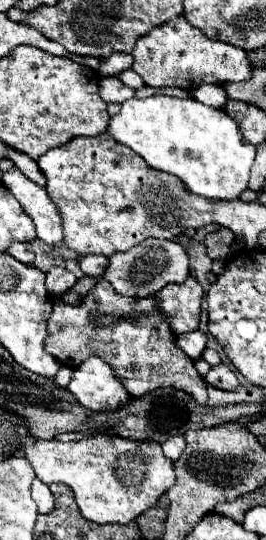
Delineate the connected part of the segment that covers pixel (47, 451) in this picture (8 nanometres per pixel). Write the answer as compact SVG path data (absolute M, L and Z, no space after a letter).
M97 433L79 441L35 441L25 447L37 478L45 485L65 483L73 489L81 515L93 523L129 523L175 483L173 461L165 457L157 441L135 441Z

